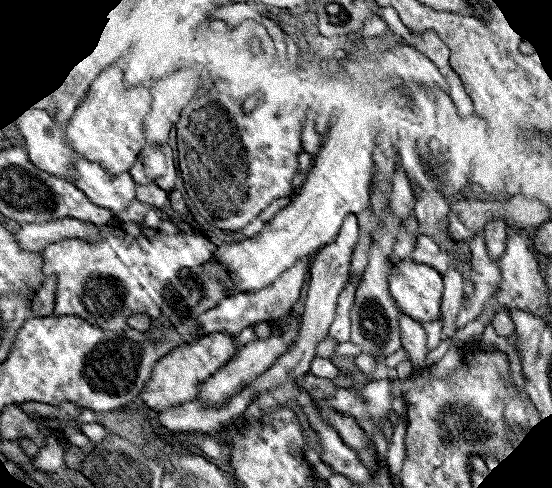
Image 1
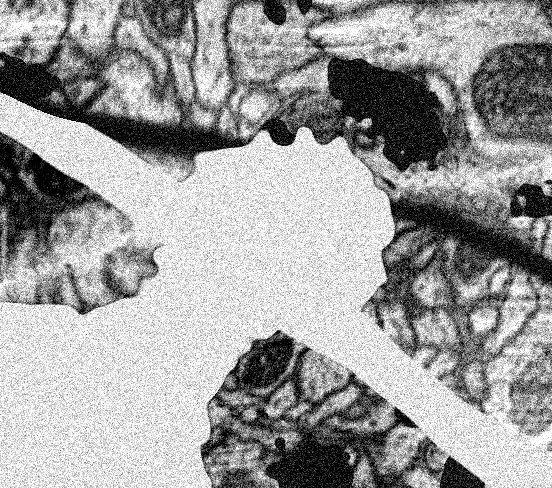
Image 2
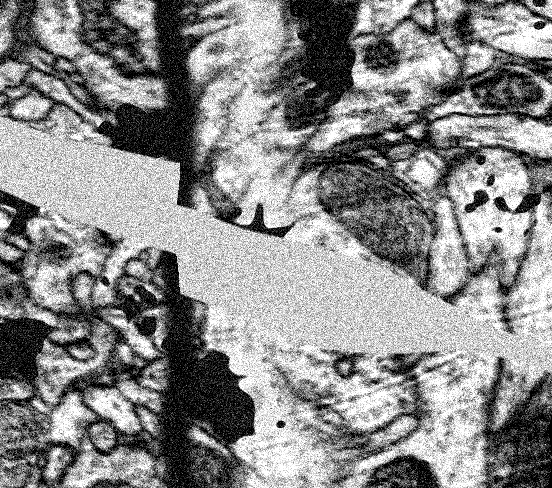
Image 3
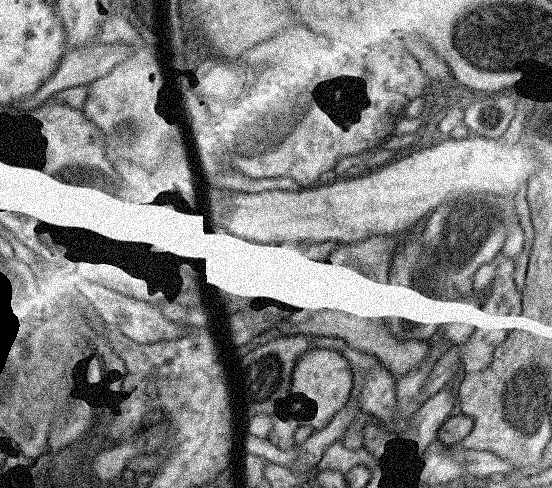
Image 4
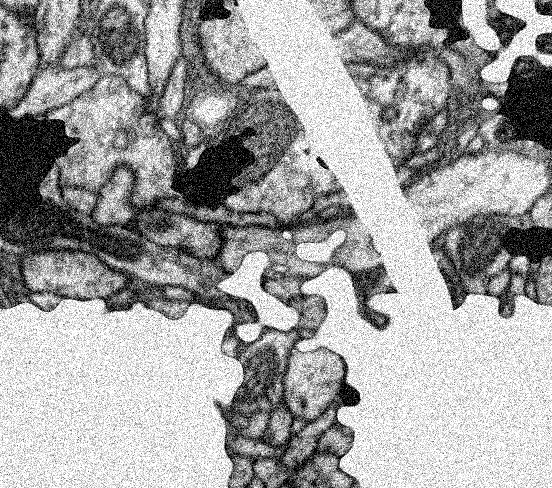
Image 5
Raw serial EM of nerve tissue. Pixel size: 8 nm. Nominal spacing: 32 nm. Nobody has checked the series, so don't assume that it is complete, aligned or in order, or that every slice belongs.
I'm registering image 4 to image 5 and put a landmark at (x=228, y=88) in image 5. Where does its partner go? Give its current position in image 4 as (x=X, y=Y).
(x=235, y=60)

